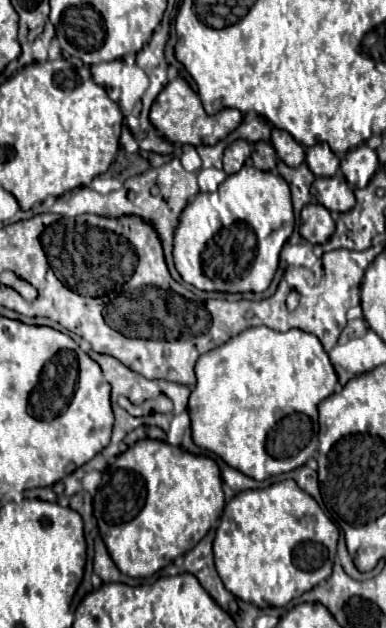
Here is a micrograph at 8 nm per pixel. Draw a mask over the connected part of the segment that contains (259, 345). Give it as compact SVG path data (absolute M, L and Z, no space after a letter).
M251 327L243 333L239 333L237 337L229 339L227 343L203 353L199 359L197 359L197 365L195 365L195 375L197 375L197 385L195 389L191 391L191 397L189 397L189 415L191 415L191 431L193 431L193 441L207 449L207 451L213 451L217 453L225 463L229 463L231 467L237 467L241 473L257 479L257 481L265 481L273 475L281 475L281 473L287 473L287 471L293 471L301 465L305 465L305 461L309 457L315 455L317 451L317 433L319 433L319 423L317 423L317 405L329 397L333 391L335 391L335 385L337 385L337 373L329 361L329 355L327 351L323 349L321 341L313 335L313 333L307 333L307 331L301 331L301 329L289 329L289 331L275 331L275 329L269 329L269 327Z

